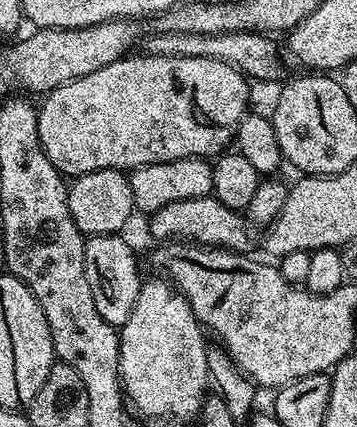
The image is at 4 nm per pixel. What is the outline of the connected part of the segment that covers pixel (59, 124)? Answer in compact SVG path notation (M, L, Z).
M128 54L122 60L113 62L109 66L101 66L101 70L93 70L93 74L85 74L85 78L77 78L73 82L57 86L52 92L46 93L42 97L43 105L40 103L37 108L41 146L45 150L49 162L53 162L55 169L62 172L64 177L74 178L93 170L105 170L106 168L134 170L150 164L188 160L194 156L215 158L234 141L239 124L249 112L247 103L251 100L250 86L252 87L252 85L249 83L248 77L225 62L217 62L217 58L165 58L164 56L148 56L146 54L135 55Z

